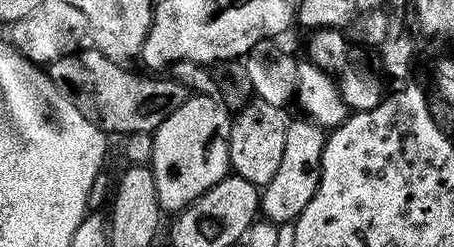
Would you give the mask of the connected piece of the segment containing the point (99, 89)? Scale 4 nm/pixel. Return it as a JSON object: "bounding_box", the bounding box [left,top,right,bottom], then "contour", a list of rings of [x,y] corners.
{"bounding_box":[49,49,189,137],"contour":[[[90,49],[62,56],[49,63],[49,74],[56,83],[69,92],[81,113],[100,130],[126,137],[154,133],[189,97],[184,84],[172,77],[154,79],[151,75],[138,75],[118,63],[106,50]]]}

